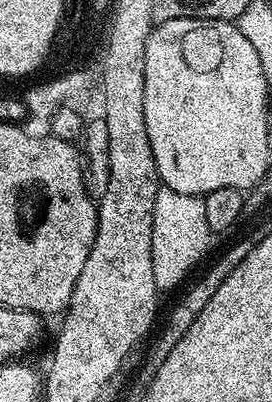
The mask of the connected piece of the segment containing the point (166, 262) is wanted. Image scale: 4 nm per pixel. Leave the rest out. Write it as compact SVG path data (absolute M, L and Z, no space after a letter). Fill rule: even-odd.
M159 187L153 205L152 272L159 291L172 289L207 254L212 231L205 215L205 199L199 195Z

